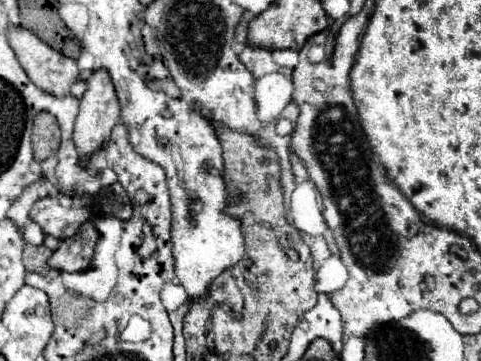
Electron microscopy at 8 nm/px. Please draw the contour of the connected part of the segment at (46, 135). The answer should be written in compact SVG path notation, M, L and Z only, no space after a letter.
M41 112L35 116L31 142L33 142L33 156L39 162L57 152L59 142L61 142L61 134L59 134L59 124L51 114Z

